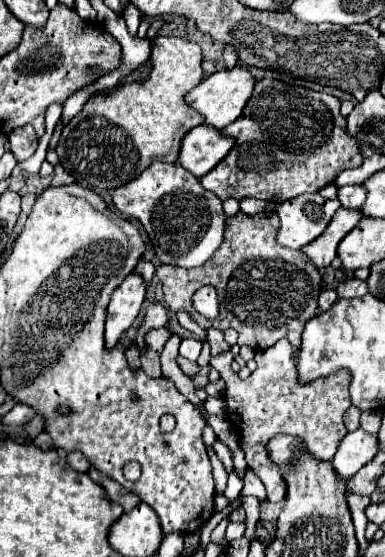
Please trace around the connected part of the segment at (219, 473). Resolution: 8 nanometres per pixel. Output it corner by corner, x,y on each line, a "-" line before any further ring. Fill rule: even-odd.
208,448
208,454
210,454
210,460
212,460
212,466
214,466
214,480
216,480
216,494
222,494
224,488
226,488
226,480
228,480
228,474
222,466
222,462
218,460
218,456

